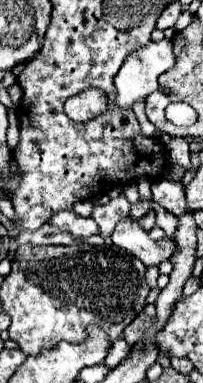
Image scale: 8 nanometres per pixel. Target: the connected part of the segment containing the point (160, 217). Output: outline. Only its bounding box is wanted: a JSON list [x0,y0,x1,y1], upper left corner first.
[152,203,178,237]

